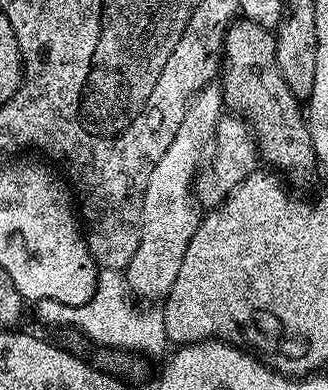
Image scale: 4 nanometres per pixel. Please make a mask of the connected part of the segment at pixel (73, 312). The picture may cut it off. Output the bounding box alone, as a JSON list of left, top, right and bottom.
[37,269,168,353]

